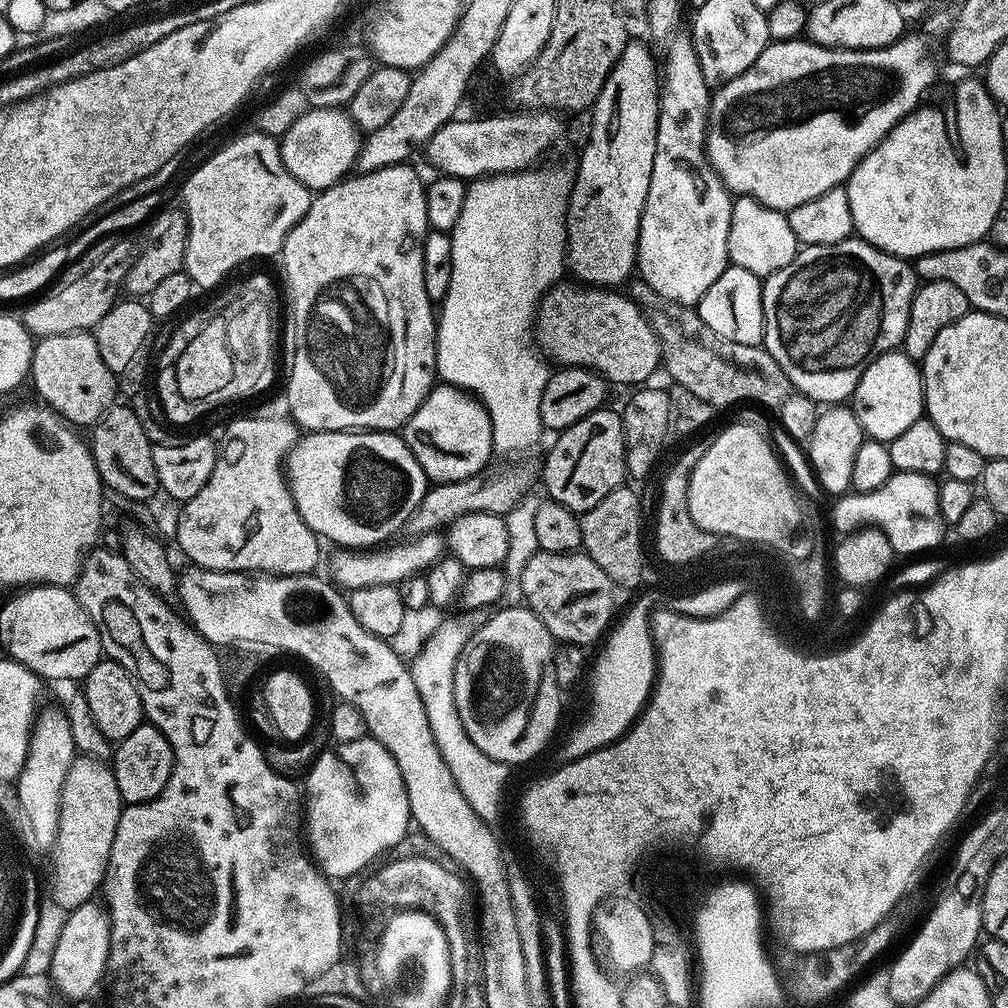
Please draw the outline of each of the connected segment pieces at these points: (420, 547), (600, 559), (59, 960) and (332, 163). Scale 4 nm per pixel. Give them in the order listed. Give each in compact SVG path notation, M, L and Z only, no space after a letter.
M420 534L412 538L416 540L410 541L409 544L392 542L387 546L377 547L375 550L353 550L351 547L341 547L334 551L336 553L328 560L328 572L333 580L331 583L344 590L379 584L399 585L409 576L423 573L440 559L442 540L438 537L440 536L436 534Z
M629 486L615 488L589 512L579 517L583 551L612 579L613 585L636 588L646 576L639 557L645 552L644 524L640 521L640 496Z
M89 902L71 909L63 917L54 946L53 958L49 962L47 975L57 993L60 992L70 1002L87 1001L95 990L96 983L101 983L106 972L108 960L108 917L95 905Z
M340 106L309 107L308 111L302 114L302 118L298 118L298 122L294 122L294 126L290 126L290 130L285 132L280 140L280 153L286 170L290 170L290 174L294 174L294 178L298 178L298 182L305 184L309 190L334 187L355 169L356 160L360 157L361 129L351 115L345 109L343 112L341 108Z

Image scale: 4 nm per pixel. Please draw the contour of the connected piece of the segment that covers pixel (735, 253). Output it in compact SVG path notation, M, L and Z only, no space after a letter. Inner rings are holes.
M736 196L732 201L728 258L735 267L750 270L750 274L767 278L782 266L790 266L798 251L794 230L790 230L787 215L776 208L767 208L749 196Z

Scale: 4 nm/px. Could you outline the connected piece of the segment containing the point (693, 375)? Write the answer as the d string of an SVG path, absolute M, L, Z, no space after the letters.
M639 276L631 277L626 286L630 289L625 289L625 296L640 308L659 338L662 364L672 376L671 381L690 390L702 402L721 408L734 402L752 400L778 408L792 390L790 376L769 353L769 349L759 345L742 346L721 339L706 326L699 311L662 298Z

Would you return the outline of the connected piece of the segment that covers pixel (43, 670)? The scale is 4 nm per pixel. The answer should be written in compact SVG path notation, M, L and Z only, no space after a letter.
M32 586L21 591L12 604L12 633L8 636L7 655L17 664L23 664L37 677L46 676L50 680L83 681L94 670L104 656L104 647L100 641L100 629L86 614L86 610L76 600L71 591L64 586Z

